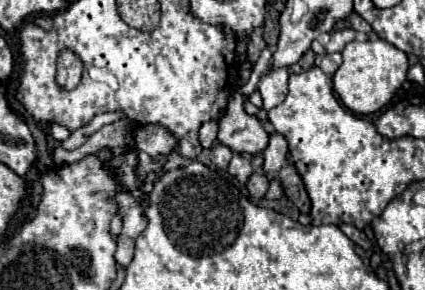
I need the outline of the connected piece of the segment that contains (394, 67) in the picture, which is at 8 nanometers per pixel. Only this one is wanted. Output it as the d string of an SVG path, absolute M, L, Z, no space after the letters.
M378 37L348 43L342 51L342 57L344 61L340 69L334 73L334 91L338 93L342 103L356 115L372 115L386 107L408 73L406 53Z

